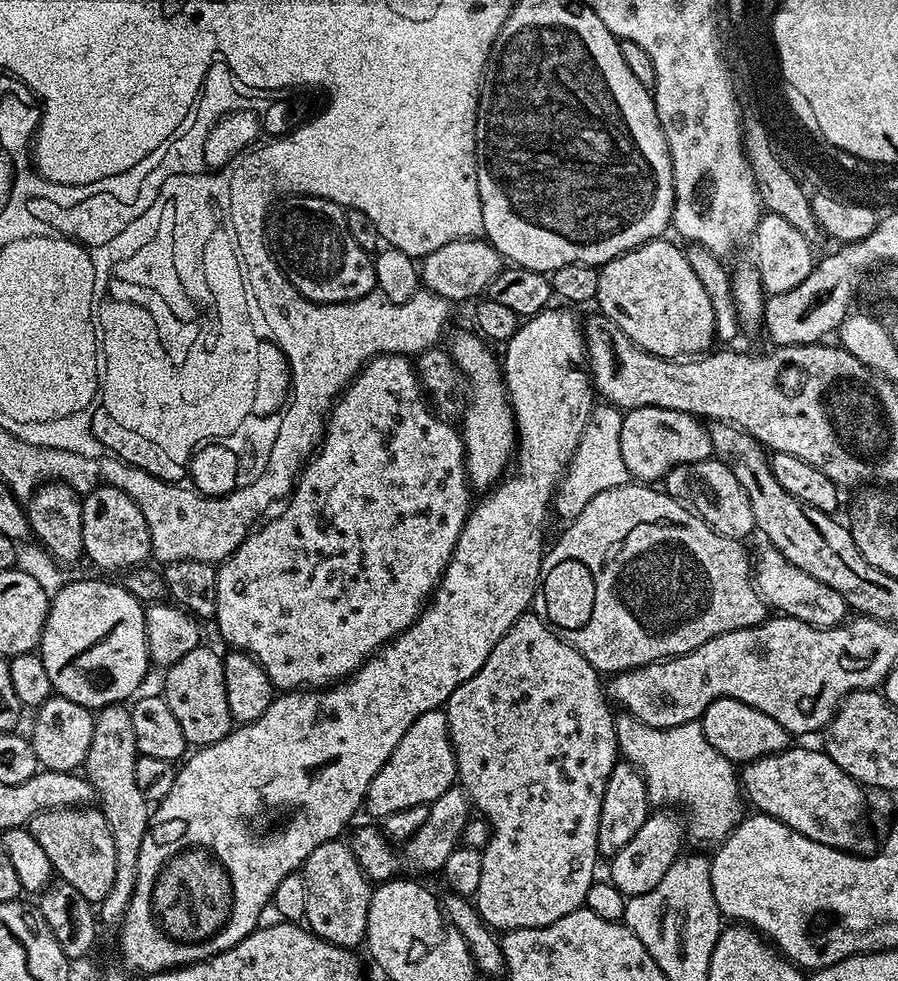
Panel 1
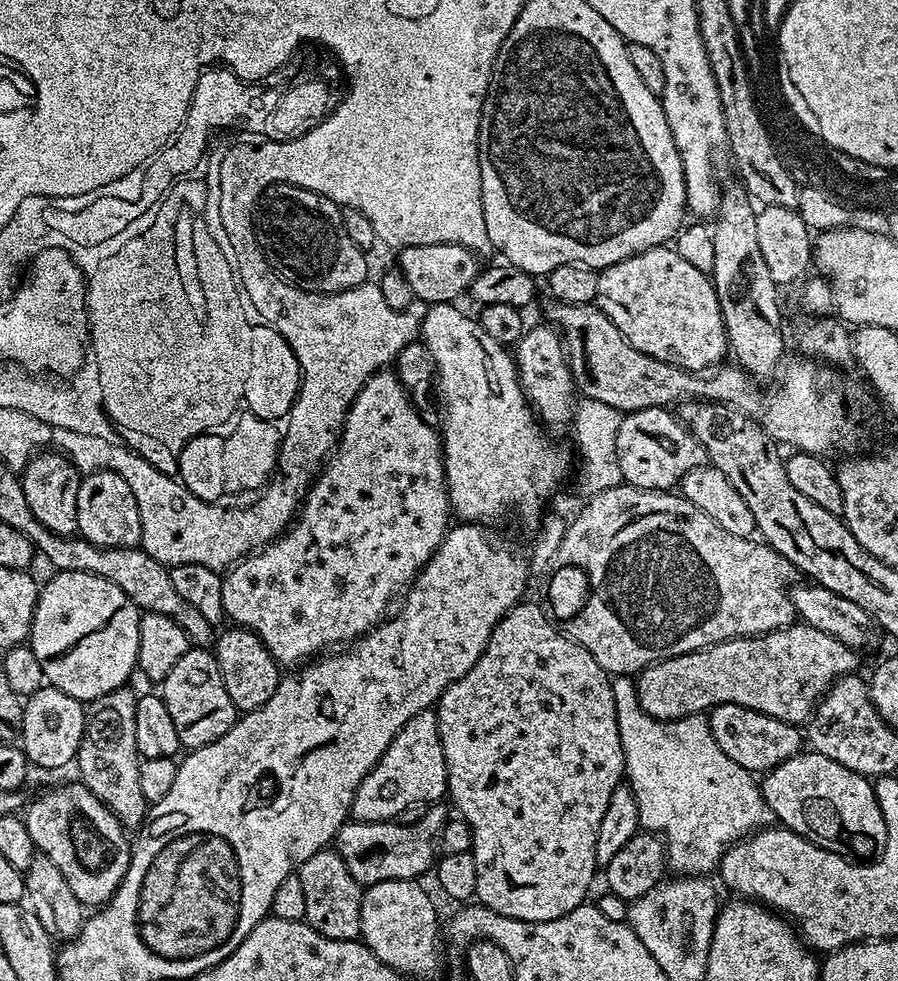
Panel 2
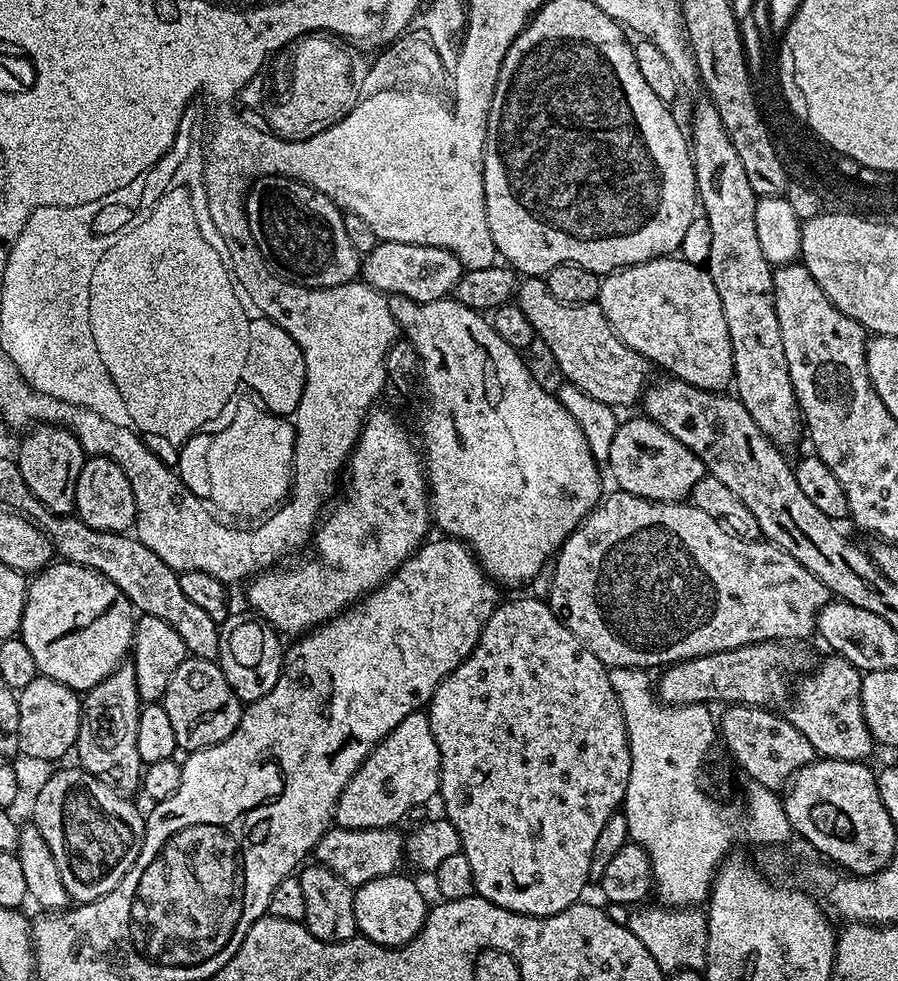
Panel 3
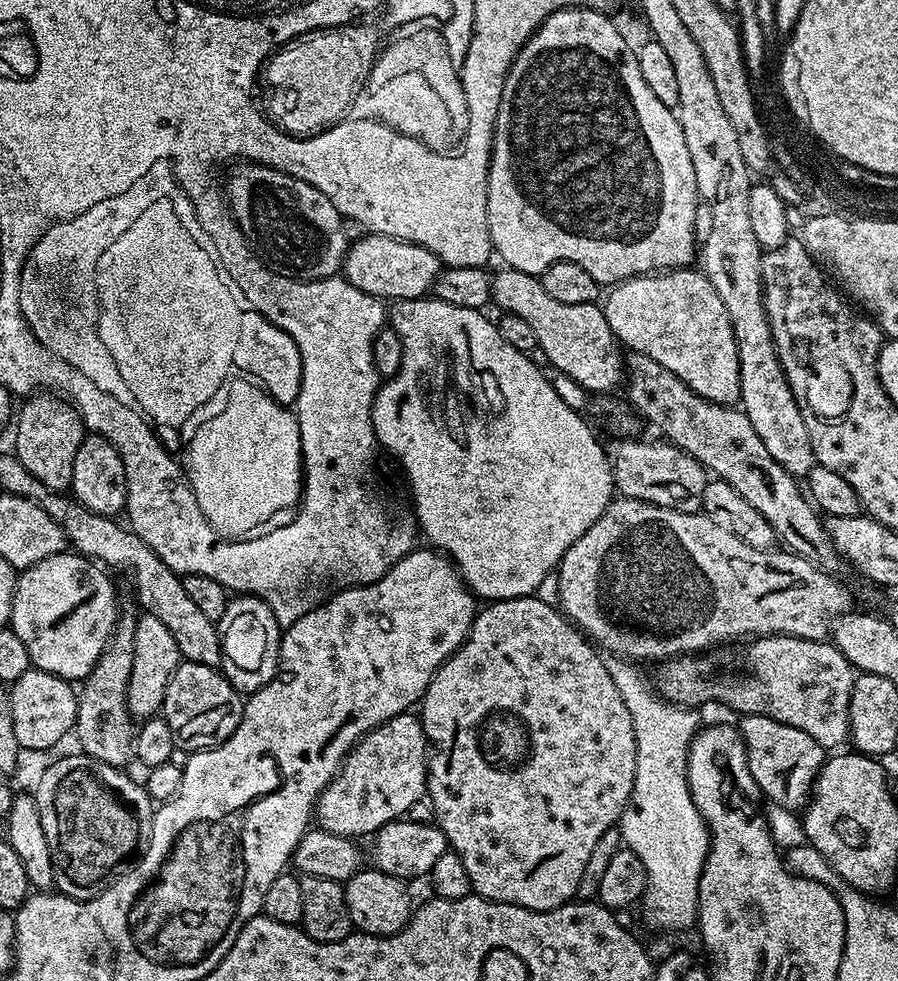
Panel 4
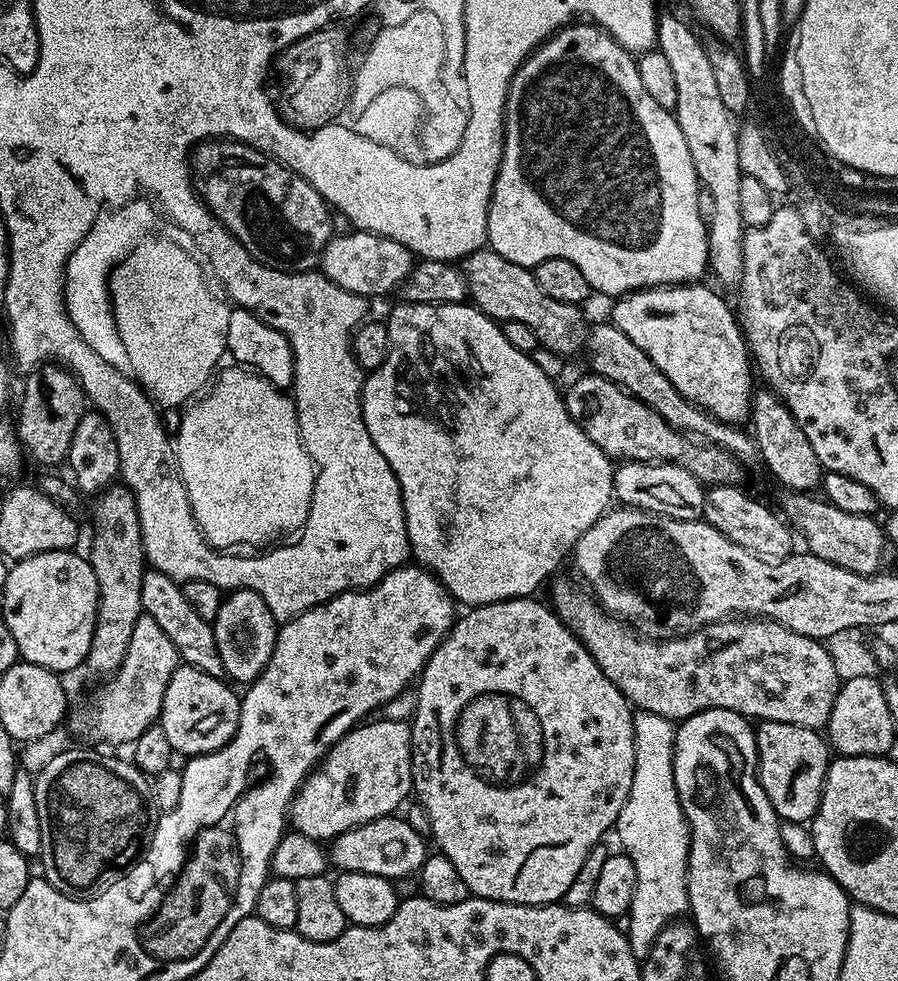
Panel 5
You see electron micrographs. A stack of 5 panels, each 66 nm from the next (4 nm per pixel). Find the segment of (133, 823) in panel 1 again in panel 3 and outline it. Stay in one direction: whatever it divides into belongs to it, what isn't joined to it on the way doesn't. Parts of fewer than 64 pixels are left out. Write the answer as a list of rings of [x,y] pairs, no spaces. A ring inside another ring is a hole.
[[[124,662],[113,669],[108,676],[88,692],[83,693],[80,702],[80,725],[78,726],[78,738],[74,749],[79,767],[91,776],[97,776],[99,780],[106,780],[113,788],[125,793],[132,794],[140,788],[142,765],[138,758],[138,718],[142,701],[138,694],[138,682],[136,670],[131,663]]]

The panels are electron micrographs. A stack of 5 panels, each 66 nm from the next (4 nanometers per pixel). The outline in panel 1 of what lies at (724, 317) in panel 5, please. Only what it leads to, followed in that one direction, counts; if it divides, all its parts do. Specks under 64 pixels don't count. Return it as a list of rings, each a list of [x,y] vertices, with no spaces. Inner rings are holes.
[[[657,238],[599,265],[595,303],[642,350],[655,356],[695,358],[707,353],[717,339],[714,306],[687,261],[685,249],[676,244]]]

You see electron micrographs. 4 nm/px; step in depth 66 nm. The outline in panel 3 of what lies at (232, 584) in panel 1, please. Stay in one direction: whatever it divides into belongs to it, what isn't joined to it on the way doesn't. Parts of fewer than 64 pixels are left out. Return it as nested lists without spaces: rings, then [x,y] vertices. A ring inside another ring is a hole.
[[[373,407],[364,419],[364,428],[356,438],[356,449],[346,465],[348,481],[342,484],[344,497],[340,501],[337,499],[319,521],[310,544],[312,553],[289,568],[273,566],[247,581],[247,607],[285,637],[299,637],[325,620],[340,615],[357,600],[379,588],[389,576],[396,575],[429,535],[428,524],[430,528],[433,518],[425,461],[417,445],[415,448],[407,440],[408,432],[396,421],[395,414],[380,407]]]

